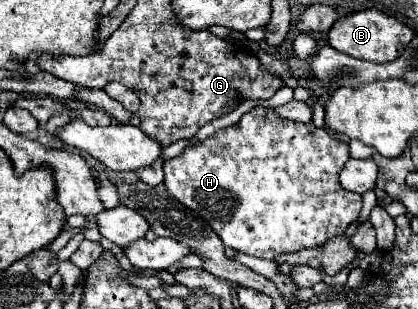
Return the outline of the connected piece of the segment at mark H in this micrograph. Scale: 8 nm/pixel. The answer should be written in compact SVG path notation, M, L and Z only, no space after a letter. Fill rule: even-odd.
M254 107L236 125L218 129L212 137L188 147L182 155L164 161L164 185L182 205L212 225L226 247L272 261L282 253L318 247L342 235L358 219L362 195L346 191L338 181L348 159L348 145L314 127L314 123L282 119L272 107Z

